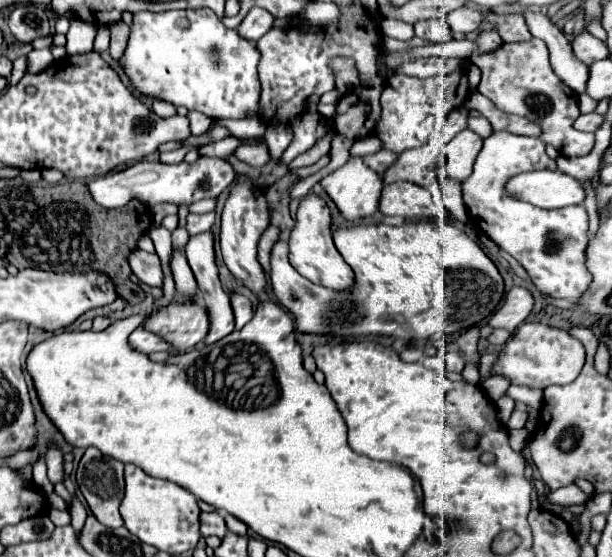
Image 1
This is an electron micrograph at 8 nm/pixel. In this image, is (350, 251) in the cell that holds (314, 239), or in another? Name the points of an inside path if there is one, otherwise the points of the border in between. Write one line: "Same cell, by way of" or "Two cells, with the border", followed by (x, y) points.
Two cells, with the border (348, 291), (356, 283), (356, 275), (353, 268), (348, 263), (345, 263), (345, 260), (341, 257), (341, 253), (339, 253), (333, 241), (333, 231)

